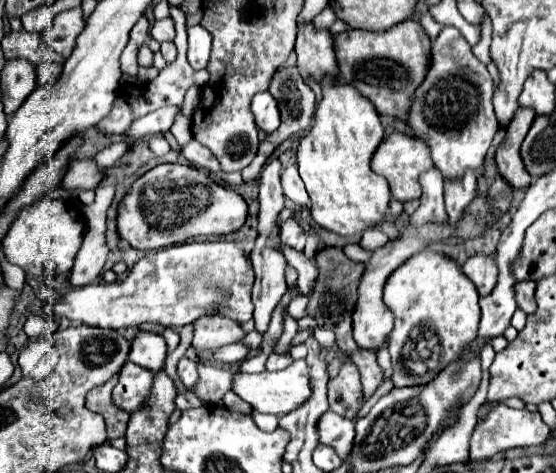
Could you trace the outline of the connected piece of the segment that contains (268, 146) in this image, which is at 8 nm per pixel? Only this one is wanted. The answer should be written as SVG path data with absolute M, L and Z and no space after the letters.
M295 66L277 70L277 72L273 74L273 78L271 78L269 92L273 94L273 98L275 98L275 100L277 100L277 104L279 104L279 110L281 110L281 126L279 126L279 130L275 130L273 134L269 134L269 136L261 142L257 156L255 156L255 158L253 158L253 162L251 162L251 164L249 164L249 166L241 172L245 182L249 182L249 180L253 180L253 178L257 178L257 176L259 176L261 166L265 164L265 160L271 156L271 152L273 152L273 150L275 150L275 148L277 148L283 140L287 140L293 132L307 130L307 128L309 128L309 124L311 124L311 116L313 116L313 112L315 112L315 94L313 94L313 90L311 90L311 88L303 82L301 74L299 74L299 70L297 70Z

